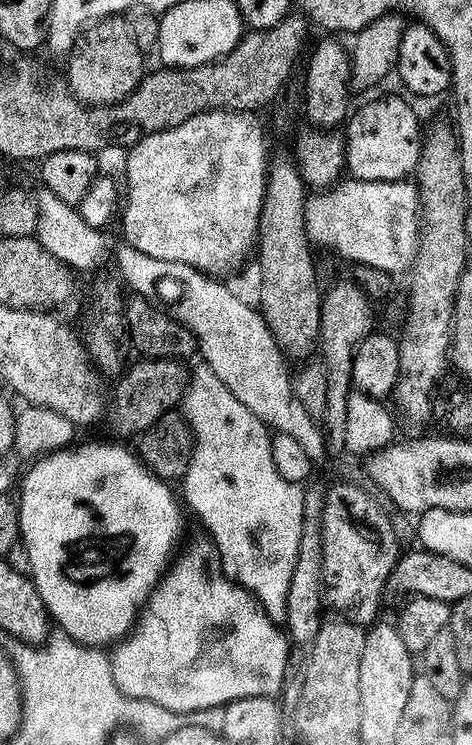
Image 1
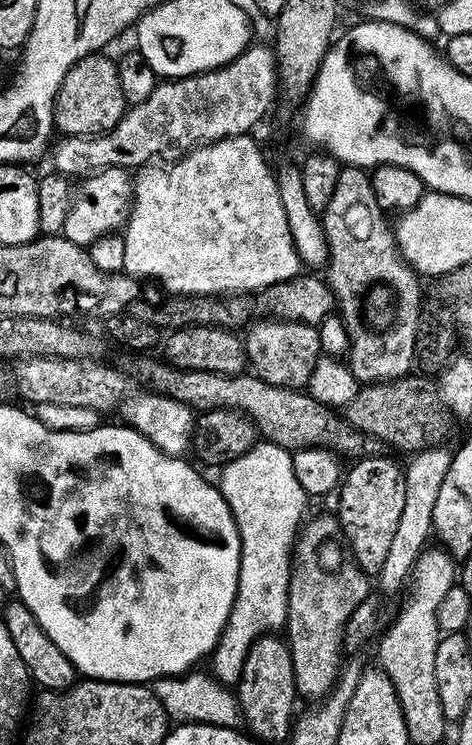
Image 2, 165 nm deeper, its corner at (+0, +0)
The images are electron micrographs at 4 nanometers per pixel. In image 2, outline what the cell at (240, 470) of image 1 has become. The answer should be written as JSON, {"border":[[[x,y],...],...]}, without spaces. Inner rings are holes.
{"border":[[[257,442],[242,458],[234,458],[223,465],[224,472],[218,479],[218,487],[224,501],[230,506],[236,529],[240,535],[240,569],[238,570],[238,586],[232,613],[228,616],[228,624],[211,653],[211,675],[225,686],[235,686],[242,678],[242,666],[246,666],[246,654],[250,646],[260,636],[276,634],[288,622],[288,587],[292,577],[292,550],[296,537],[302,527],[300,515],[304,512],[306,493],[295,477],[293,453],[287,448],[267,442]]]}

